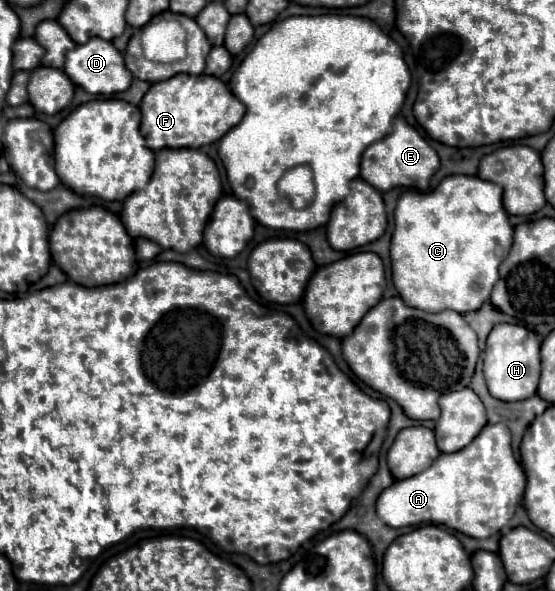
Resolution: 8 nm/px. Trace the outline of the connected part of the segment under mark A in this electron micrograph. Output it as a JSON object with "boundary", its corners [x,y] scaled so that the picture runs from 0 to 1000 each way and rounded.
{"boundary":[[[908,714],[876,717],[840,758],[814,768],[793,768],[789,778],[753,805],[714,812],[688,829],[677,849],[677,870],[706,893],[778,883],[850,910],[879,910],[908,897],[926,873],[948,822],[948,802],[930,782],[919,748],[919,724]]]}

